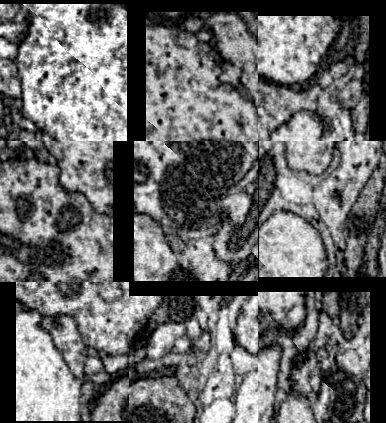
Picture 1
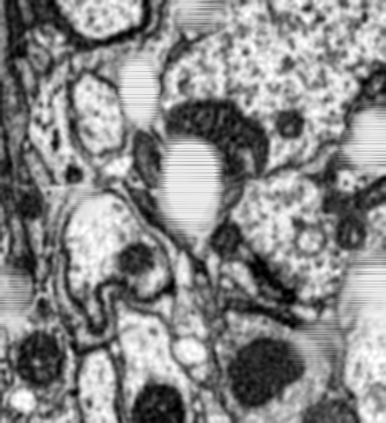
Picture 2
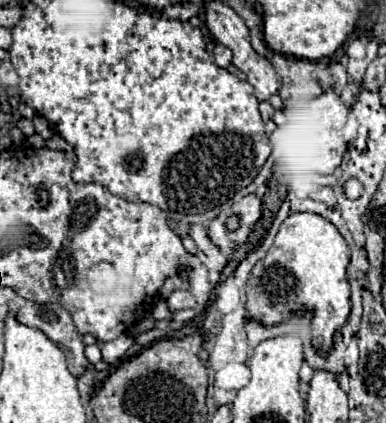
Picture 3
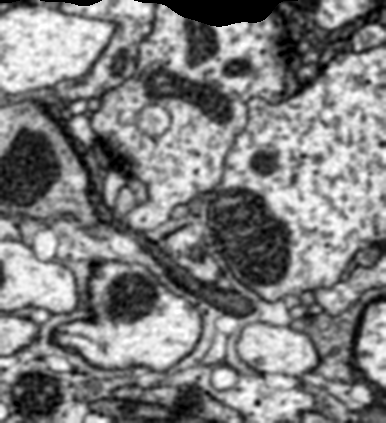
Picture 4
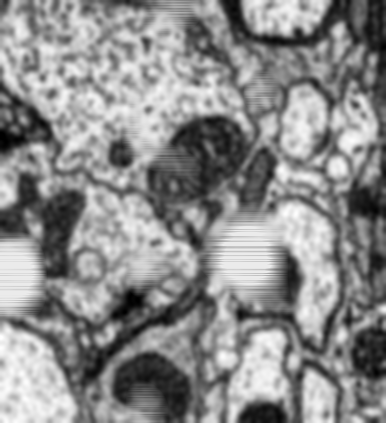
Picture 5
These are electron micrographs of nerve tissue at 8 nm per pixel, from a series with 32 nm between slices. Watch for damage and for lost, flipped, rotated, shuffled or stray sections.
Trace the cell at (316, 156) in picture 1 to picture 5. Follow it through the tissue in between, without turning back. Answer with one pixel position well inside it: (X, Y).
(305, 119)

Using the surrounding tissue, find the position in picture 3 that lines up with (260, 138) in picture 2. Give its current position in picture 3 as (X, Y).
(164, 170)

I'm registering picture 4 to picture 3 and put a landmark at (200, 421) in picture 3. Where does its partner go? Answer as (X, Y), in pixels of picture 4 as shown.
(2, 207)

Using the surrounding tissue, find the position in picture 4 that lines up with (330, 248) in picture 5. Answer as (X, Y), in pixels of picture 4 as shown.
(144, 362)

